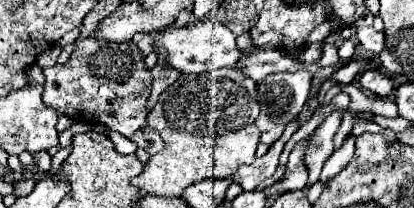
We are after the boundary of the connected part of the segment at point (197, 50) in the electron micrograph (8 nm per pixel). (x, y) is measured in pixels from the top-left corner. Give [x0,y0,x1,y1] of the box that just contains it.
[153,17,241,73]

